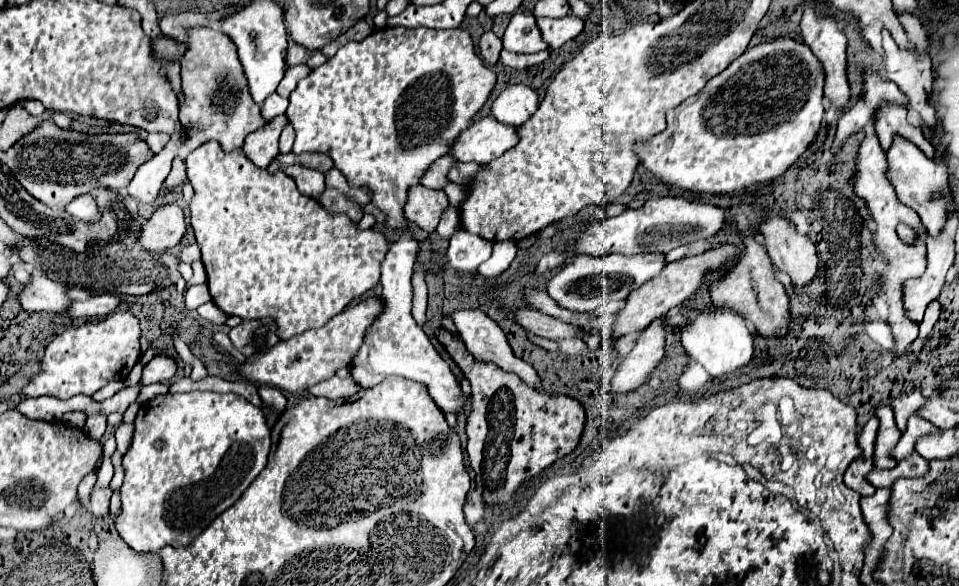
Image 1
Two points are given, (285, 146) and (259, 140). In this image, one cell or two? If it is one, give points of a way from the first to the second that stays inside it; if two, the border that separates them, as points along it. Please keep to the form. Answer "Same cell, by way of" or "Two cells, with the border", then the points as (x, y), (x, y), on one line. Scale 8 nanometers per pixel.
Two cells, with the border (280, 153), (278, 141), (281, 132), (283, 131), (283, 128), (286, 125), (288, 125)

